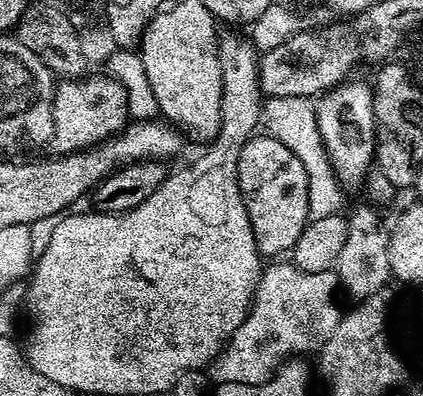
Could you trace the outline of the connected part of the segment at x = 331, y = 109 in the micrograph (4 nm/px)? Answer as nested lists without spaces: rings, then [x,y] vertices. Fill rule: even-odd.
[[[350,83],[333,87],[319,95],[314,106],[315,133],[318,135],[319,142],[324,145],[329,164],[332,166],[338,182],[344,188],[363,187],[373,169],[376,156],[376,107],[373,87]]]

